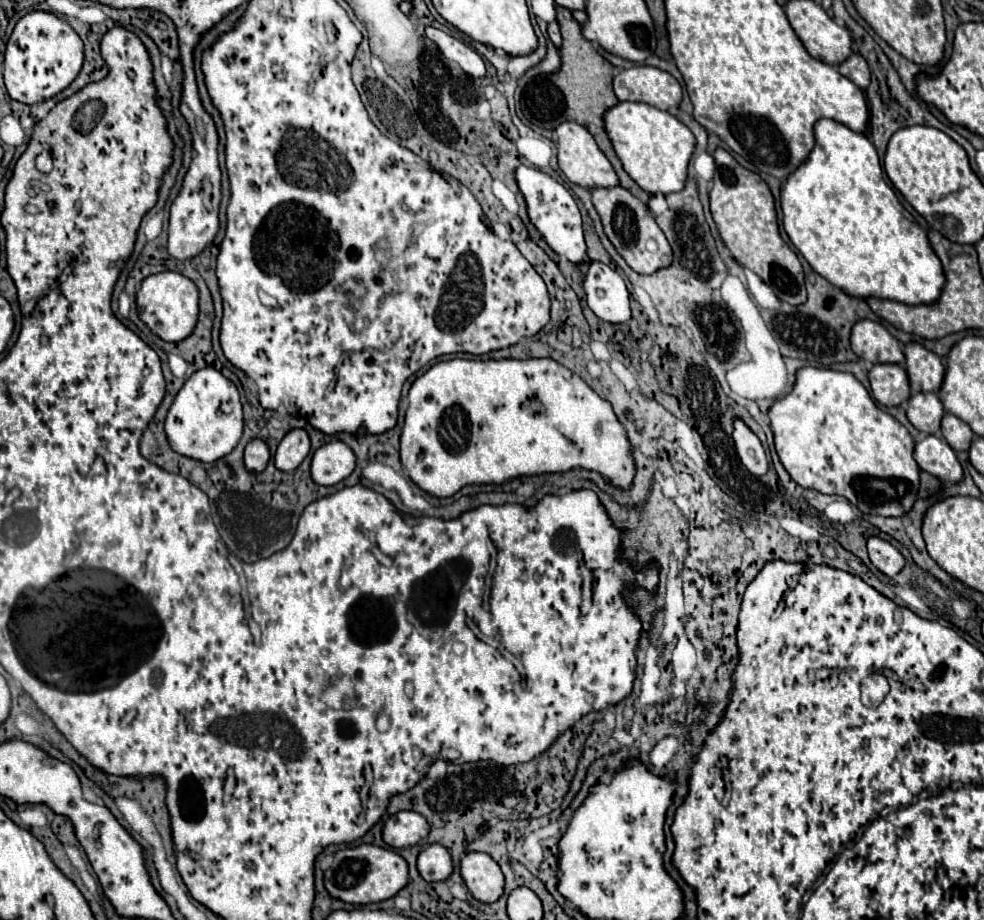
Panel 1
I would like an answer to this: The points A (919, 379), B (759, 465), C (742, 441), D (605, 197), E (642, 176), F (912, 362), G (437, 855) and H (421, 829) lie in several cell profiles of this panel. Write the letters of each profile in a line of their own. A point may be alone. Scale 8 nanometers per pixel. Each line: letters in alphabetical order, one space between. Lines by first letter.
A F
B C
D
E
G
H

